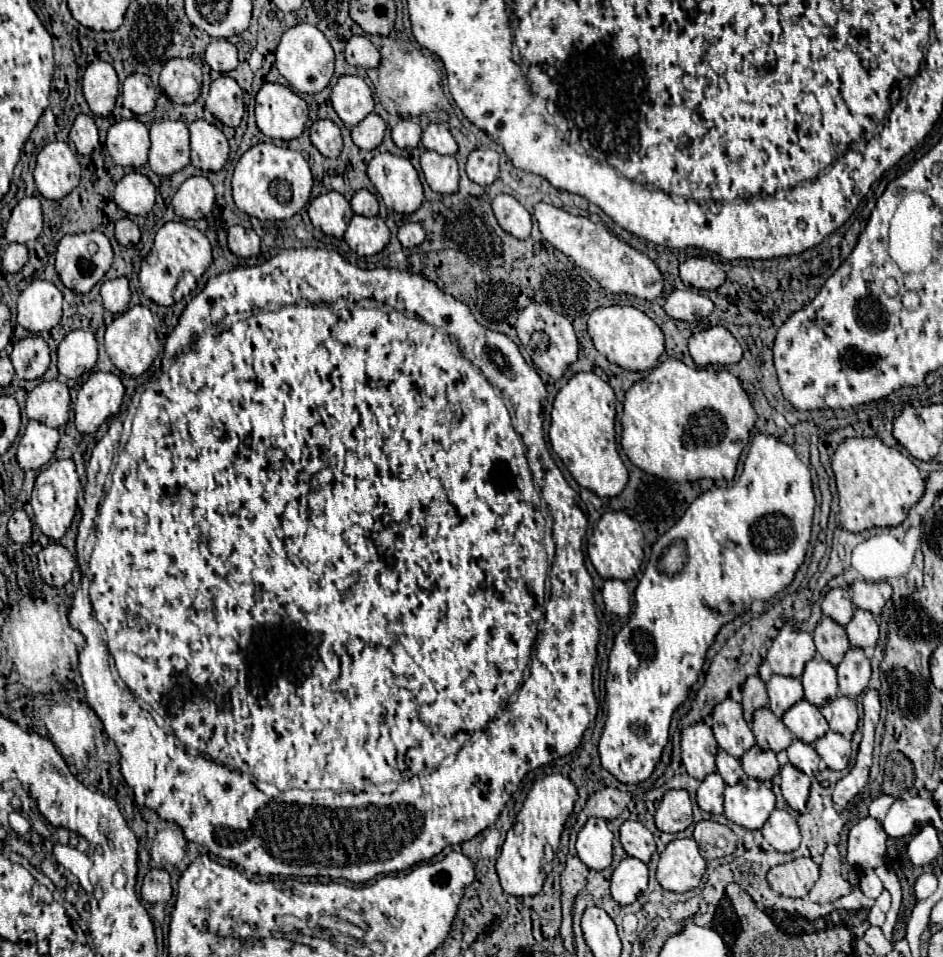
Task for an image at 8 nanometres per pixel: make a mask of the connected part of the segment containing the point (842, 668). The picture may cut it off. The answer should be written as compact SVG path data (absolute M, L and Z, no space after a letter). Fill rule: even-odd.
M850 647L840 665L836 667L838 671L838 691L840 695L856 699L868 685L870 681L870 661L860 647Z

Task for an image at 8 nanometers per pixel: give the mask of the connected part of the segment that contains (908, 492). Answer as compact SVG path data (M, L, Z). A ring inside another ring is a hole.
M878 437L844 439L832 455L832 471L840 497L840 525L854 533L870 527L900 525L924 493L918 467L898 449L886 447Z

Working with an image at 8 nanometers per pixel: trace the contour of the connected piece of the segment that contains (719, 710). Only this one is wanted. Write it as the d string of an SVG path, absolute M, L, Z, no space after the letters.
M730 697L714 707L712 731L720 749L734 755L736 759L740 759L756 743L748 723L742 717L740 703L732 701Z

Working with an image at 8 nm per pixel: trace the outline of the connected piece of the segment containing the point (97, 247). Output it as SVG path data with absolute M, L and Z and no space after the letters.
M90 231L80 235L66 235L58 243L56 251L56 269L60 273L60 279L66 287L74 289L76 293L88 293L110 269L112 263L112 247L104 233Z

